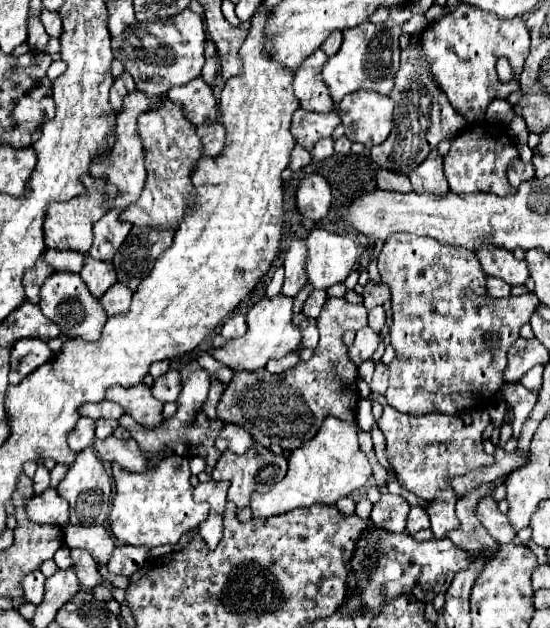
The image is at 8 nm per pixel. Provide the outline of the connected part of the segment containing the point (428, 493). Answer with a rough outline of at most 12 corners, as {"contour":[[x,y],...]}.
{"contour":[[384,406],[378,428],[402,488],[422,500],[490,466],[482,430]]}

